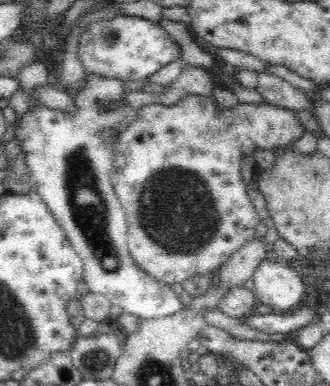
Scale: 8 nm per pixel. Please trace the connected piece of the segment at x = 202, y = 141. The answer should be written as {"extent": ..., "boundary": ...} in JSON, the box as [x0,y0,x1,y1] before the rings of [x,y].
{"extent":[110,95,305,285],"boundary":[[[187,95],[171,106],[163,104],[148,104],[137,110],[136,119],[124,127],[124,131],[116,137],[114,145],[114,163],[110,171],[110,182],[114,186],[114,191],[119,202],[125,211],[127,227],[127,247],[134,262],[150,277],[153,277],[159,285],[175,283],[181,284],[195,275],[206,275],[206,273],[221,268],[224,263],[241,249],[247,242],[253,241],[256,235],[256,226],[259,222],[258,214],[250,202],[250,197],[246,191],[246,184],[242,182],[242,155],[252,155],[254,149],[274,150],[278,145],[288,145],[304,135],[305,129],[292,110],[281,108],[268,102],[253,104],[250,102],[239,102],[239,104],[229,110],[218,104],[214,96]]]}

